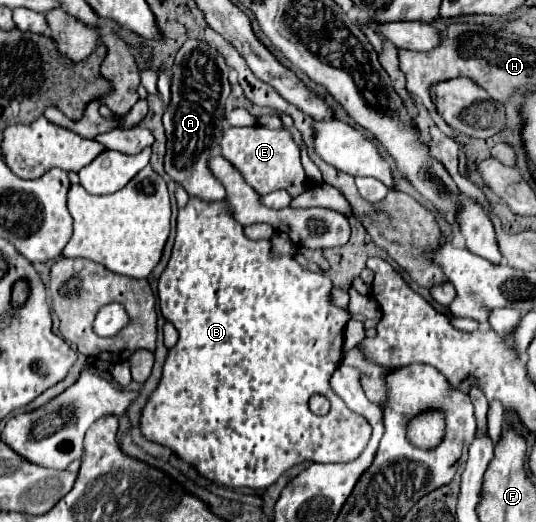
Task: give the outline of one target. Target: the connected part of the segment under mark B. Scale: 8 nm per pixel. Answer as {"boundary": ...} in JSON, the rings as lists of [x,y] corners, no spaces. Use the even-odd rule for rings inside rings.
{"boundary":[[[195,197],[189,199],[187,207],[179,211],[177,215],[177,235],[175,235],[175,245],[171,259],[165,267],[165,271],[159,277],[159,301],[161,301],[161,311],[165,319],[169,319],[175,329],[179,331],[179,341],[175,347],[169,349],[163,365],[163,375],[157,385],[157,389],[151,393],[147,399],[145,407],[141,409],[141,419],[139,419],[139,429],[143,437],[147,437],[153,443],[159,443],[167,449],[171,449],[179,459],[185,463],[193,465],[199,475],[205,479],[213,481],[215,485],[239,489],[239,487],[249,487],[249,489],[267,489],[273,485],[289,467],[301,463],[301,461],[315,461],[315,463],[341,463],[341,461],[351,461],[355,459],[363,447],[367,445],[371,437],[371,425],[357,413],[349,411],[335,393],[331,393],[329,387],[329,377],[337,369],[341,361],[341,351],[343,351],[343,327],[351,319],[347,309],[339,309],[329,301],[329,291],[333,289],[333,283],[327,275],[323,273],[311,273],[303,271],[299,263],[293,257],[271,257],[269,255],[269,241],[251,241],[243,237],[243,227],[231,219],[229,213],[225,213],[223,201],[217,203],[203,203]],[[315,393],[323,393],[327,401],[331,403],[331,409],[327,415],[315,415],[309,409],[309,399]]]}

